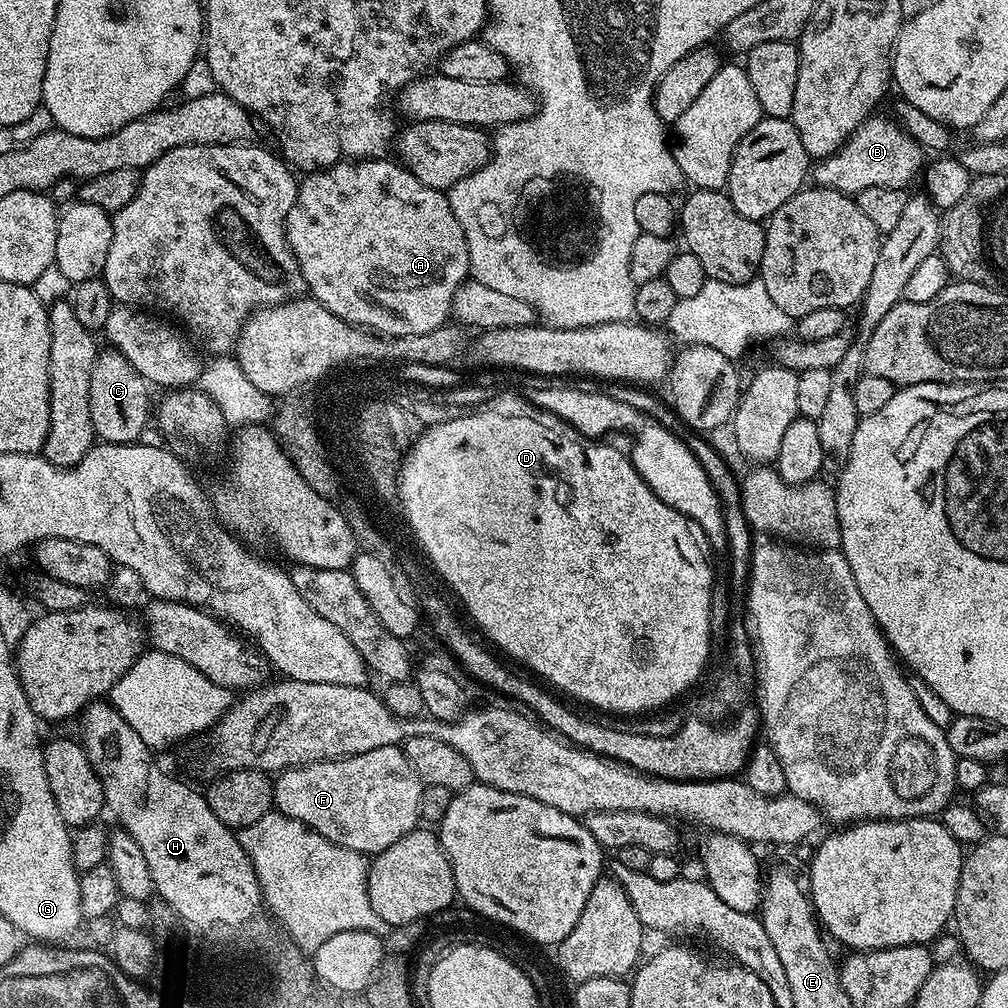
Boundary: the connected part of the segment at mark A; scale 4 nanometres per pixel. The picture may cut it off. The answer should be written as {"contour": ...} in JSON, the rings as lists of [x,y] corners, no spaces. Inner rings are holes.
{"contour":[[[365,158],[362,160],[353,160],[351,162],[341,162],[330,169],[305,175],[303,179],[299,181],[296,189],[296,201],[294,202],[294,206],[290,210],[288,219],[284,221],[284,233],[288,236],[288,245],[294,254],[294,258],[298,258],[298,266],[302,270],[302,276],[311,299],[317,300],[322,306],[326,306],[326,310],[330,310],[337,318],[345,320],[347,324],[357,325],[369,332],[375,332],[381,336],[394,337],[409,336],[410,334],[426,334],[427,332],[432,333],[436,328],[440,328],[444,324],[449,323],[452,310],[452,295],[456,293],[460,284],[463,284],[465,280],[469,279],[470,269],[468,266],[468,247],[466,246],[466,238],[462,234],[462,226],[458,226],[458,218],[454,218],[454,210],[450,206],[447,195],[445,195],[441,189],[431,188],[422,182],[418,182],[418,178],[414,178],[414,174],[410,174],[403,164],[392,158]]]}

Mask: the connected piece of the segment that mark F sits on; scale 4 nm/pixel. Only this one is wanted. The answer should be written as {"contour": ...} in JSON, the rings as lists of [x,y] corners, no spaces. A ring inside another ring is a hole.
{"contour":[[[382,746],[344,760],[287,768],[274,780],[274,808],[346,850],[375,854],[421,823],[420,795],[424,790],[425,785],[412,769],[403,747]]]}

